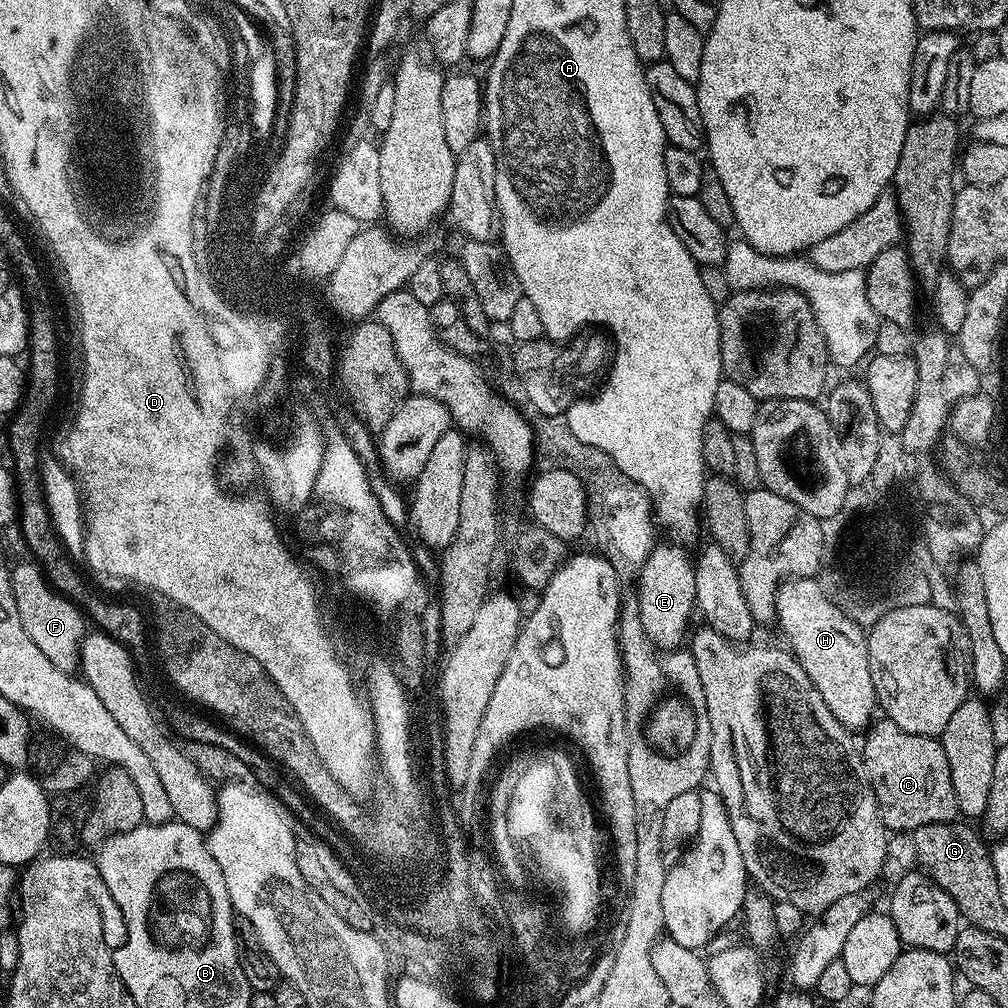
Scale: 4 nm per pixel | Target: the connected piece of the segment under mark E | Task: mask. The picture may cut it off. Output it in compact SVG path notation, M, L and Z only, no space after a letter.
M661 541L652 548L637 575L635 597L639 602L639 620L647 637L664 651L675 651L688 636L688 622L696 608L697 578L691 554L689 556L681 543L669 541Z

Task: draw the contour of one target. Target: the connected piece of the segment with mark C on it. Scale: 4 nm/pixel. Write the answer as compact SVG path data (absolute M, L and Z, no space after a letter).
M887 718L877 719L867 729L866 735L868 737L862 740L864 765L876 795L875 800L878 802L880 817L889 833L896 834L903 828L915 830L931 824L946 824L957 819L954 782L950 782L950 762L946 762L946 750L937 737L906 734L906 730L902 730Z

